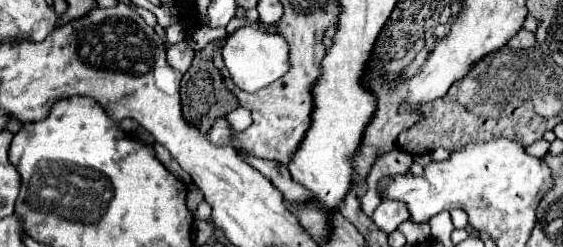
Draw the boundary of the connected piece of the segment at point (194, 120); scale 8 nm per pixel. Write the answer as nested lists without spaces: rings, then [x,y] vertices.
[[[226,38],[218,40],[216,46],[208,44],[206,48],[198,50],[194,54],[192,66],[188,68],[188,72],[182,78],[182,110],[184,110],[184,118],[186,122],[190,122],[192,126],[198,126],[204,134],[212,128],[212,124],[216,122],[216,118],[226,116],[228,112],[232,112],[234,108],[238,108],[238,100],[234,98],[234,94],[230,94],[230,90],[224,84],[224,78],[220,74],[220,70],[214,66],[212,62],[212,54],[217,48],[222,48],[226,42]]]

